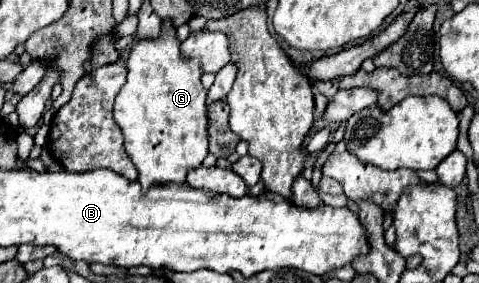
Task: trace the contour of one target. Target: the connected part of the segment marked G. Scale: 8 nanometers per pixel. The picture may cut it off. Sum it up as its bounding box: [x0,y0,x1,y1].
[115,20,207,190]

